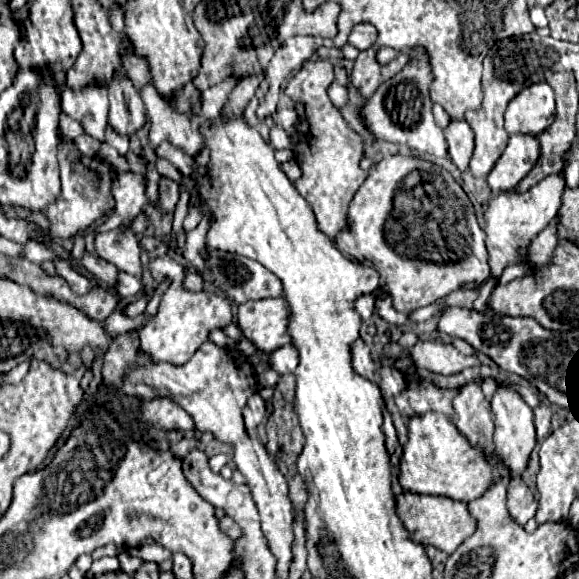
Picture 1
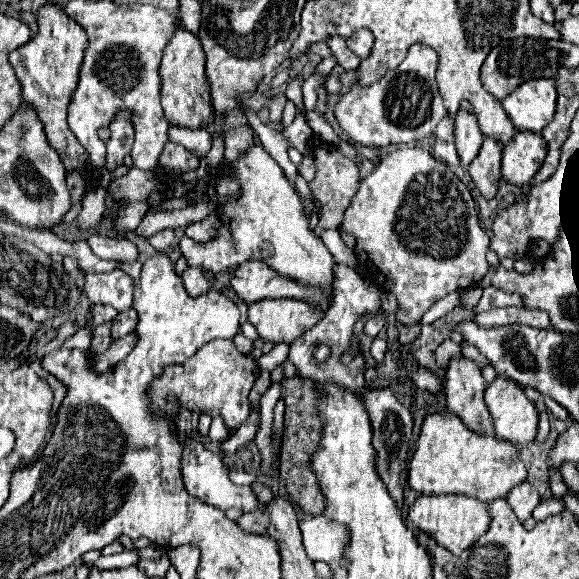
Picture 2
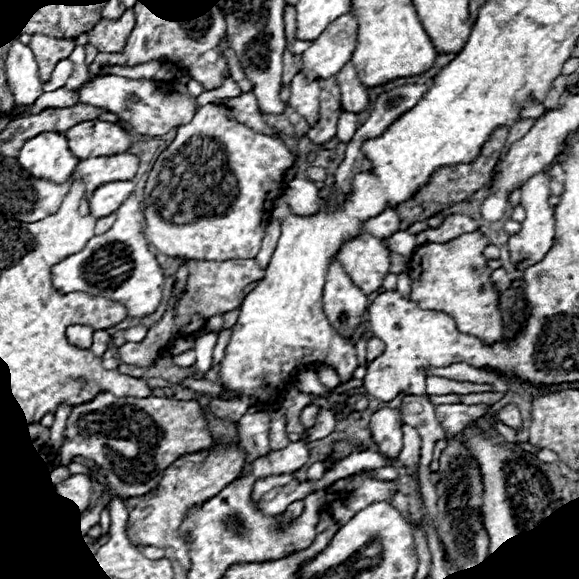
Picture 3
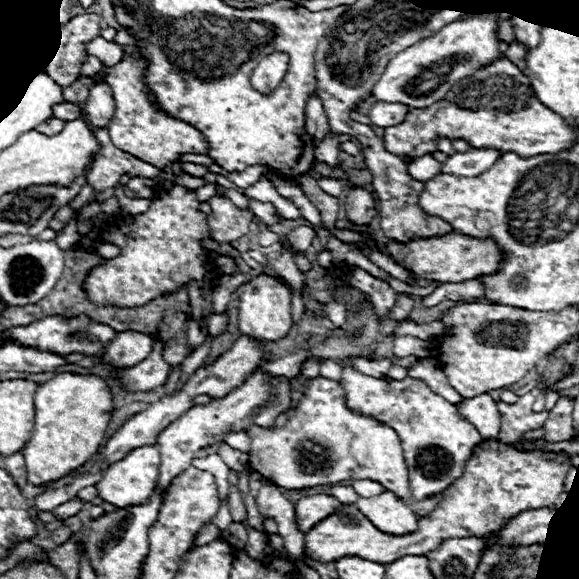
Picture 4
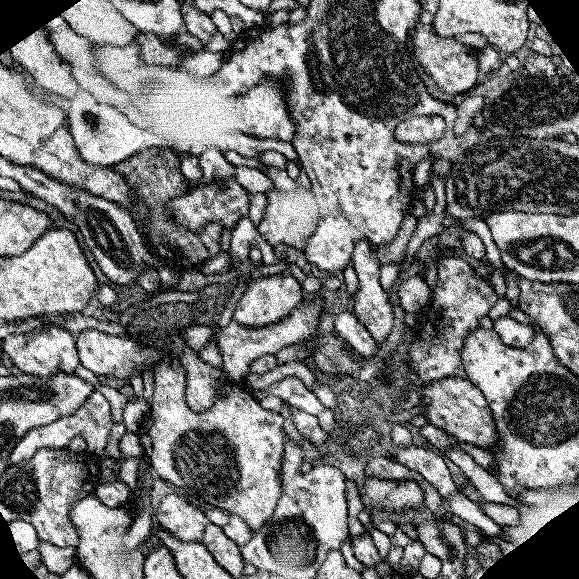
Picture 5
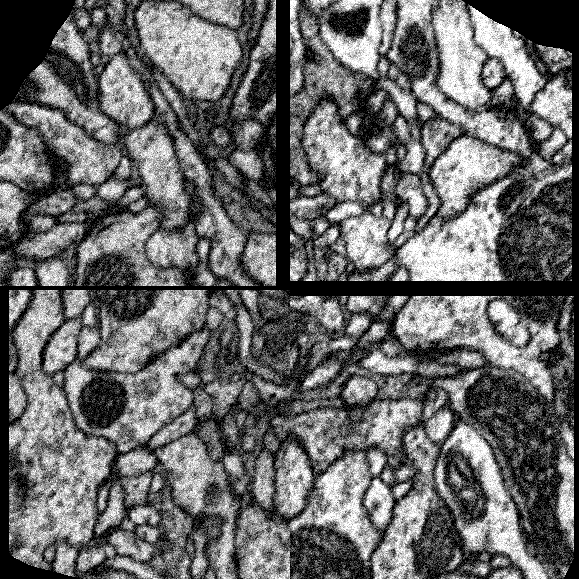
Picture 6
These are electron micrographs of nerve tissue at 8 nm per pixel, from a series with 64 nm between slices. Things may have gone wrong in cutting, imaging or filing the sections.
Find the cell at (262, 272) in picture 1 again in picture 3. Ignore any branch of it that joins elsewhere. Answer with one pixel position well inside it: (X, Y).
(343, 301)

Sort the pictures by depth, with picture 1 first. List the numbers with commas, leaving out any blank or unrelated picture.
1, 3, 2, 5, 6, 4

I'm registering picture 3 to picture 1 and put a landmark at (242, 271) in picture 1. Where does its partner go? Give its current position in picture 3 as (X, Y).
(339, 314)

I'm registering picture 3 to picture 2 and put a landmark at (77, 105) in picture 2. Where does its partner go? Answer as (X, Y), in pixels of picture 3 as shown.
(287, 542)

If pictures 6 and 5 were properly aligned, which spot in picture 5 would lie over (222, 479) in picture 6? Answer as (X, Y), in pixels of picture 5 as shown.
(416, 475)

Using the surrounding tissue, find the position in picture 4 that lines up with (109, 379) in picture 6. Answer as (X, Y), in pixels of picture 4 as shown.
(410, 459)

